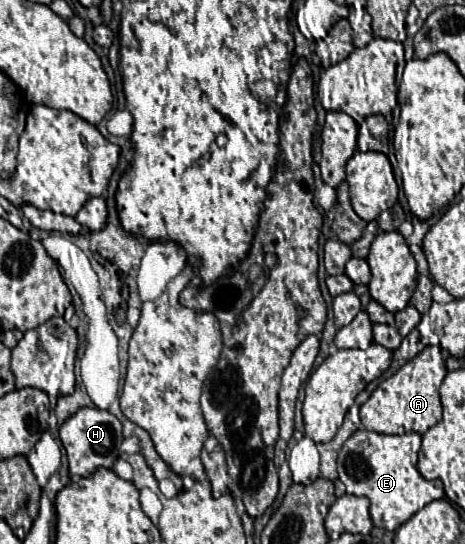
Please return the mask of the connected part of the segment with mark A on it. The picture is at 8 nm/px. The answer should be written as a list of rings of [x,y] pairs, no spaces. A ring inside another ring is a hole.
[[[425,347],[419,355],[407,361],[395,375],[379,383],[367,403],[361,405],[361,423],[375,433],[425,433],[429,427],[441,421],[439,385],[445,379],[447,367],[439,347]]]

